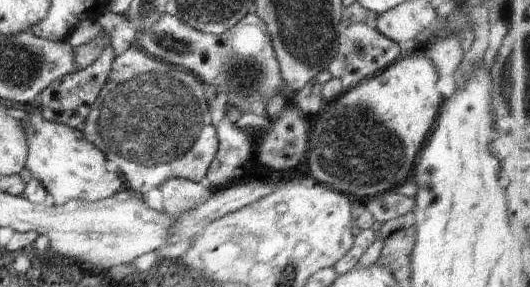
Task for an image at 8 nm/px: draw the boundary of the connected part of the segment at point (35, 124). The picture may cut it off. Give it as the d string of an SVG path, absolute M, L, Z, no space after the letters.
M37 104L27 107L27 116L19 122L25 133L28 153L26 168L54 198L55 205L70 200L93 201L113 197L126 188L121 175L107 171L106 156L91 141L82 136L82 131L49 122L39 111Z

